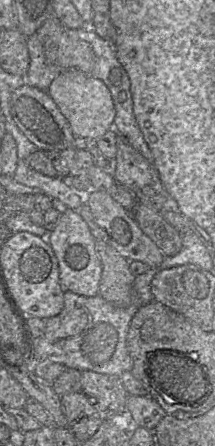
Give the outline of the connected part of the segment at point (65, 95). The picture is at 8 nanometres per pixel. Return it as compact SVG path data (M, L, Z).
M68 69L52 81L47 93L68 120L75 138L98 139L112 129L116 110L111 93L102 80L77 69Z

